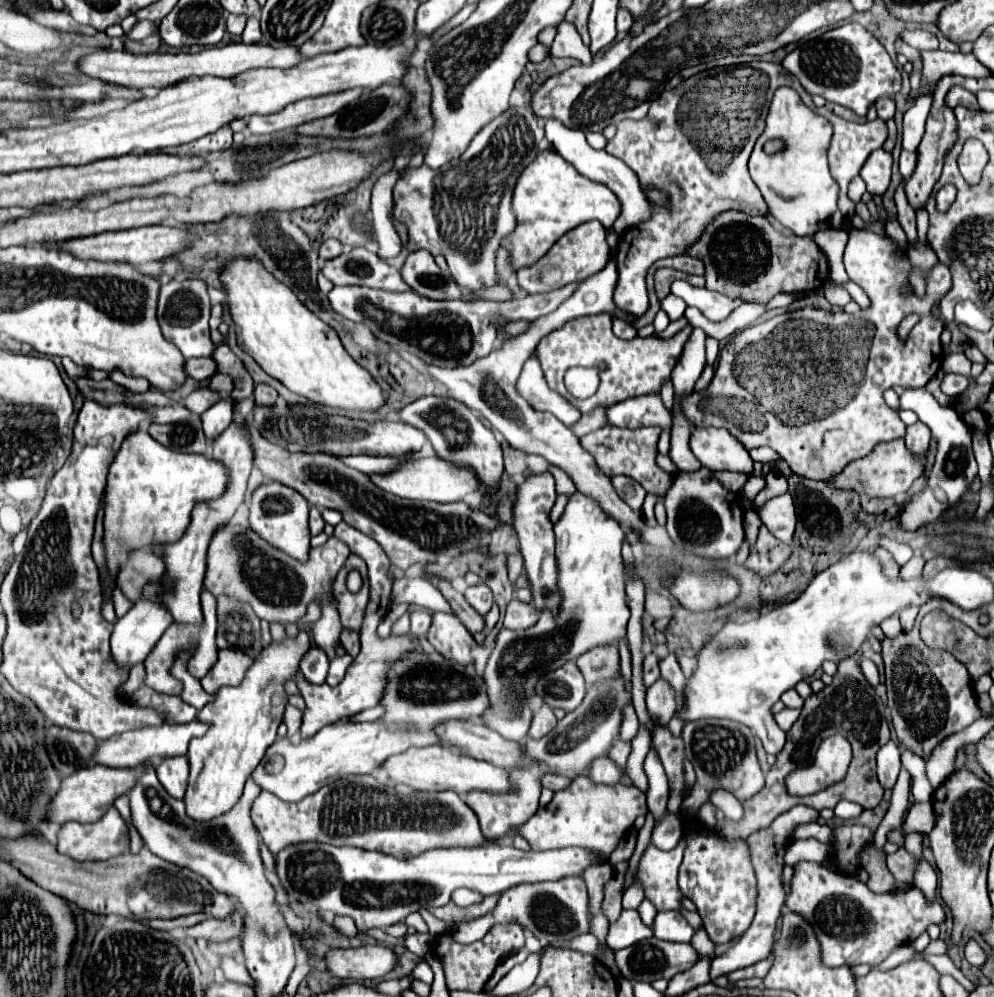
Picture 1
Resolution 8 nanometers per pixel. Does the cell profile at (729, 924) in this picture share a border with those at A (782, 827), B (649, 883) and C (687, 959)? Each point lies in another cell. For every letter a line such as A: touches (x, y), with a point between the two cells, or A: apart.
A: touches (756, 889)
B: touches (679, 867)
C: apart

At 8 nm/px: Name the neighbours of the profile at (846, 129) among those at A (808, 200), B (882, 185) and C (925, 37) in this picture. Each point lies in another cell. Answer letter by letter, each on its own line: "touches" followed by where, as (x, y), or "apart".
A: touches (827, 158)
B: touches (867, 158)
C: apart

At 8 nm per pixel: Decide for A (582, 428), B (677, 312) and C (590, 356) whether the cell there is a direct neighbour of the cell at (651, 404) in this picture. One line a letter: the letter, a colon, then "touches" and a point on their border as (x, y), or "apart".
A: touches (606, 415)
B: apart
C: touches (632, 397)

